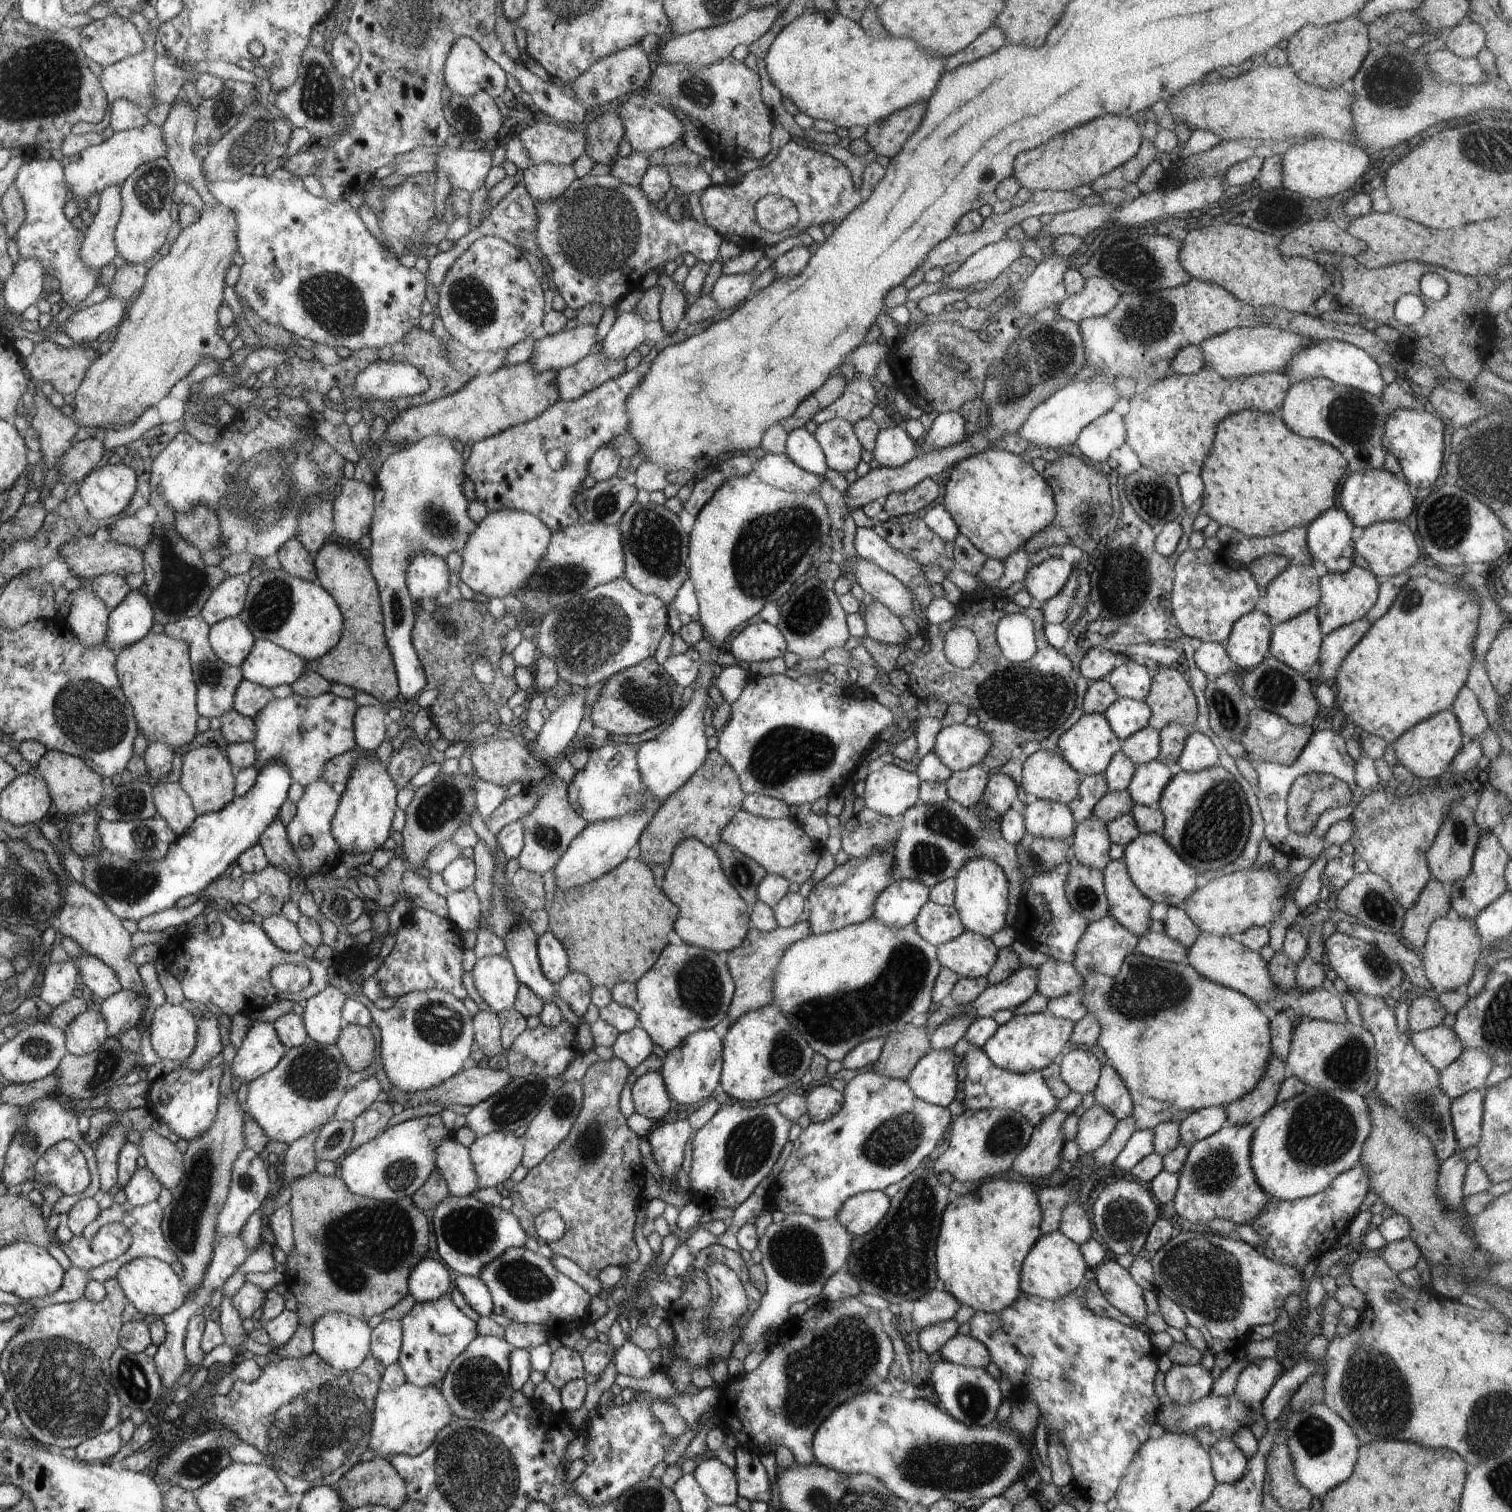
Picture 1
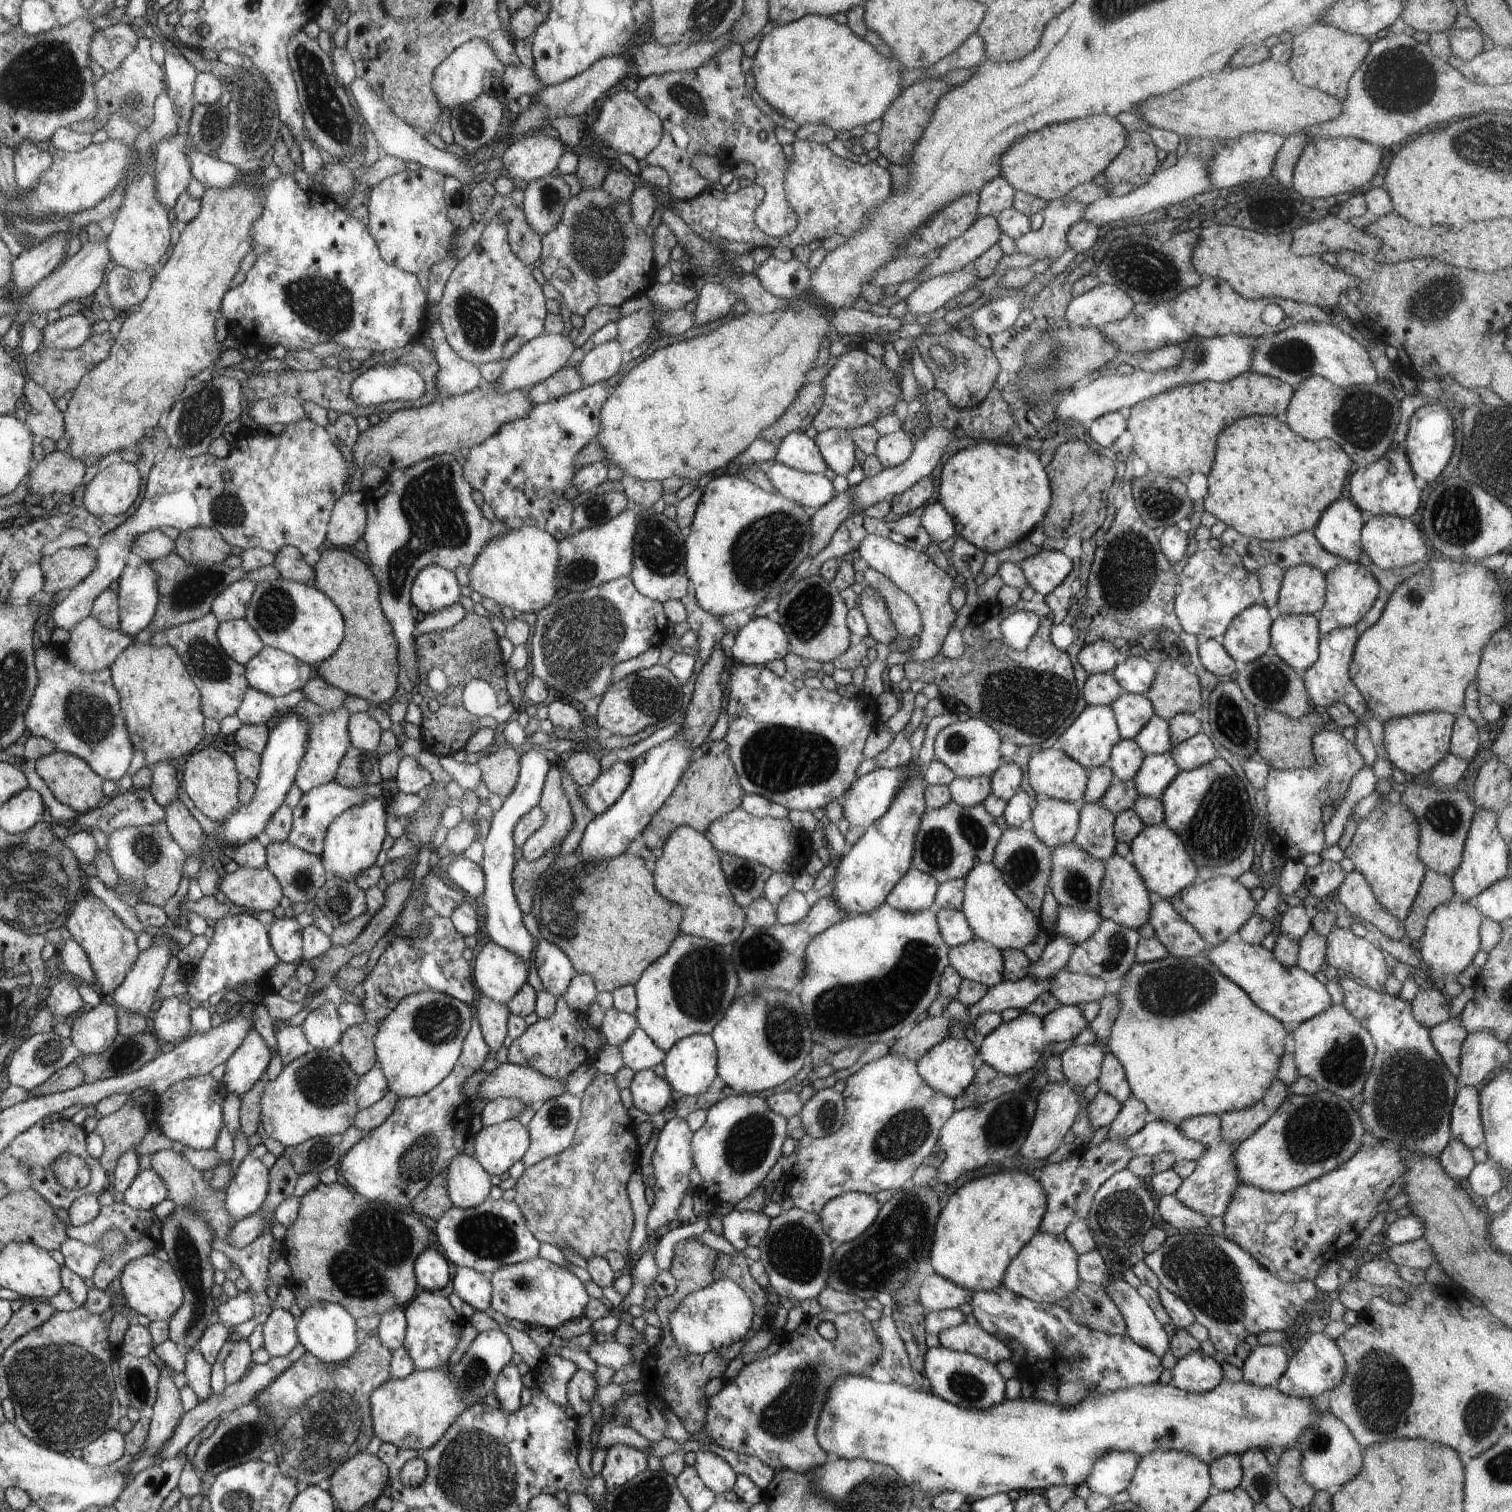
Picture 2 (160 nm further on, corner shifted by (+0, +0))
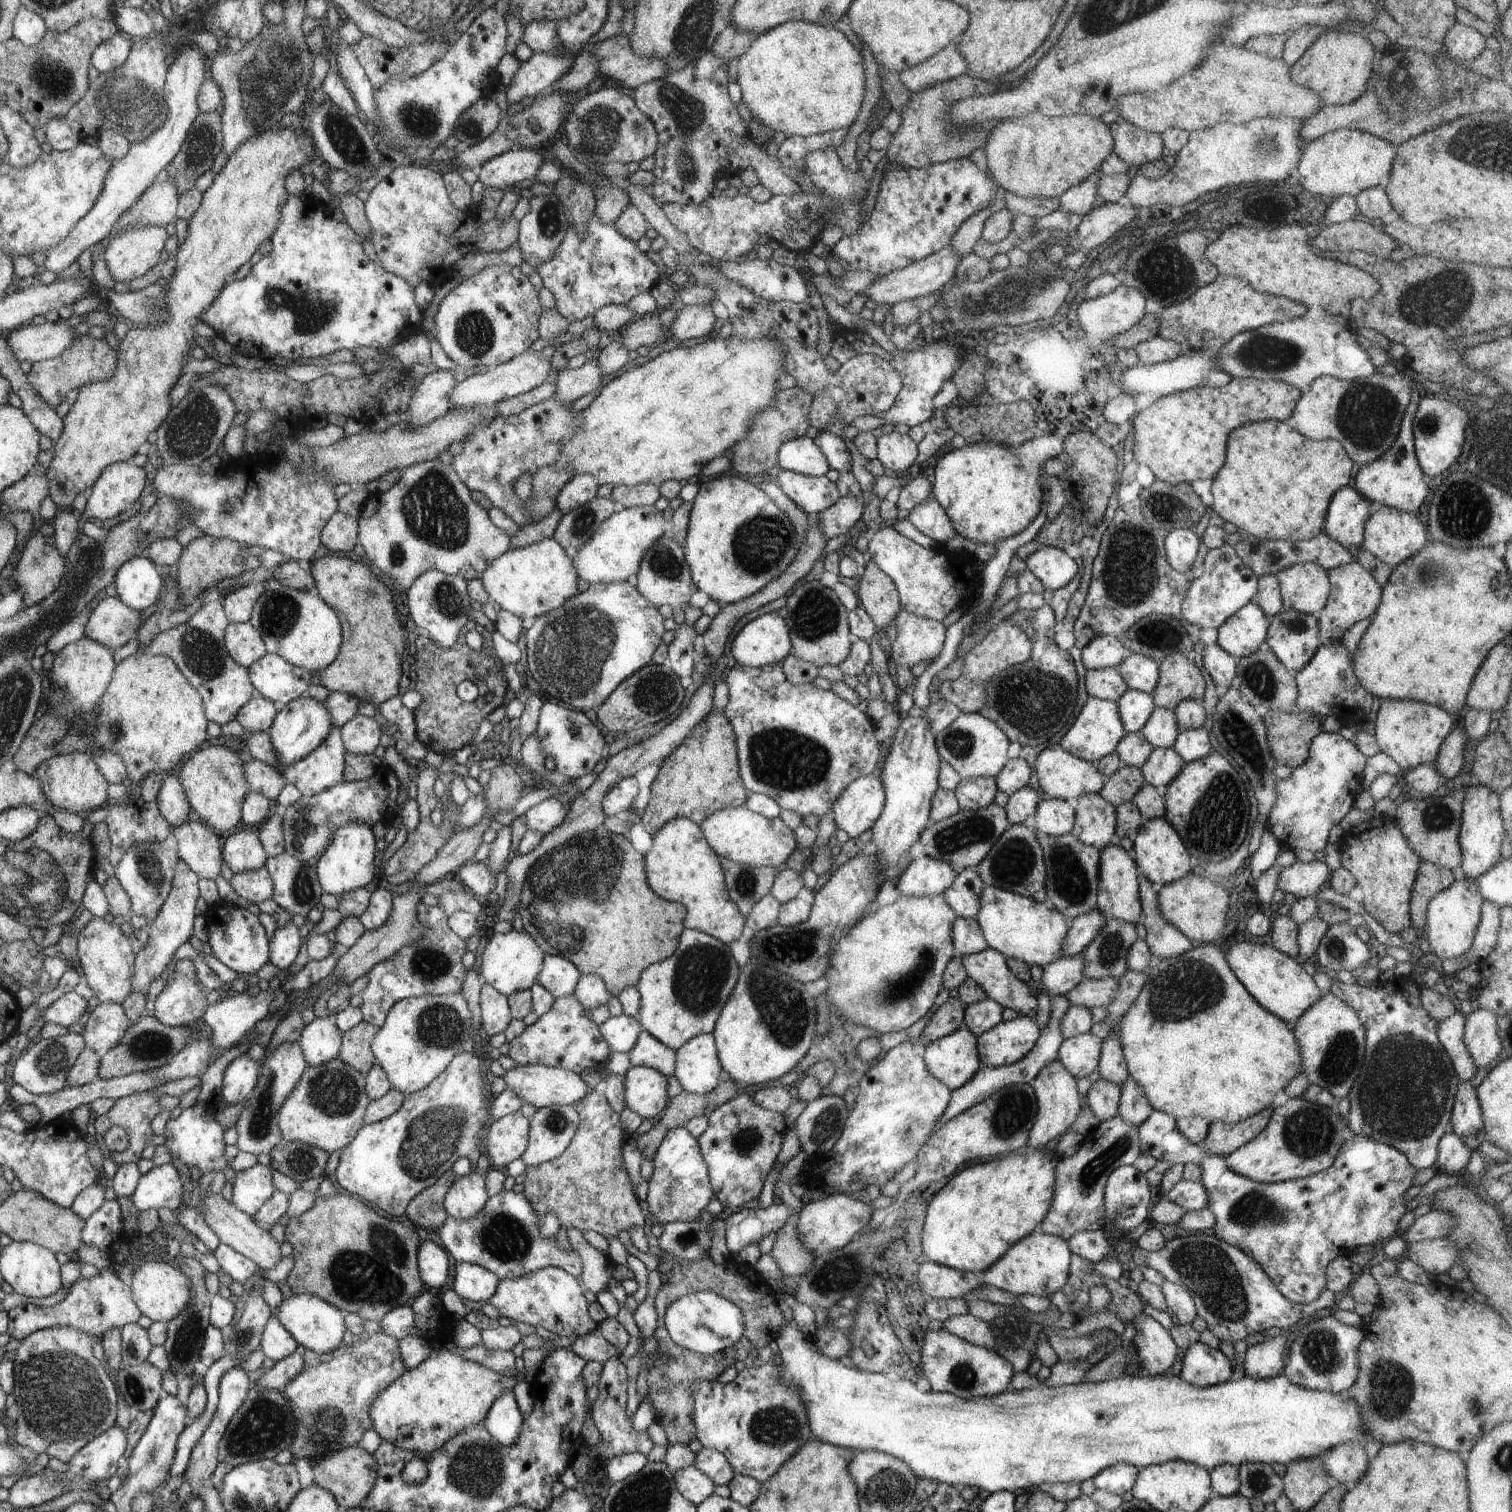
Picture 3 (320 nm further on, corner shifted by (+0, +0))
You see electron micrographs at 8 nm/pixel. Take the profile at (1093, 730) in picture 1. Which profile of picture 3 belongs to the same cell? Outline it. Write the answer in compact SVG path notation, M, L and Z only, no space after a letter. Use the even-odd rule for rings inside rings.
M1089 696L1083 707L1077 710L1077 714L1073 717L1058 744L1070 754L1094 763L1099 758L1114 751L1116 745L1124 738L1126 733L1117 703Z

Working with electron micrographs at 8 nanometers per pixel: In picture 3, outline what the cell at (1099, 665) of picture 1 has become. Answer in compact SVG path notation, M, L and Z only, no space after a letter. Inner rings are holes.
M1110 633L1094 637L1081 652L1081 661L1088 669L1114 667L1128 658L1132 652L1126 650L1120 640Z

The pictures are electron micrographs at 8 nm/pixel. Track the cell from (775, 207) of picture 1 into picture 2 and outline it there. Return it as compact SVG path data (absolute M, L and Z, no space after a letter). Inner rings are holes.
M728 43L721 51L718 51L712 58L709 58L702 66L689 71L676 71L661 75L650 75L643 78L635 90L635 95L658 115L662 121L663 137L657 147L645 158L649 165L656 165L666 170L670 177L668 190L670 194L678 200L692 200L704 193L709 182L704 179L698 170L692 167L692 162L696 156L720 156L720 152L728 154L734 152L734 164L736 162L750 163L756 169L755 182L764 190L766 196L754 214L754 222L758 224L768 236L774 239L787 239L791 232L796 230L798 221L797 214L787 201L785 177L789 162L782 152L782 146L778 144L774 136L774 126L772 122L754 106L750 98L746 98L746 88L744 88L744 74L742 74L742 45L738 43Z

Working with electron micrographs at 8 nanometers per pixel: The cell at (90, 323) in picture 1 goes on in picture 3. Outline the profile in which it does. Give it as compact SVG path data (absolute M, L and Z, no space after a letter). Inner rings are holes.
M46 321L41 325L24 324L7 336L8 348L20 362L43 361L62 354L73 341L72 327Z

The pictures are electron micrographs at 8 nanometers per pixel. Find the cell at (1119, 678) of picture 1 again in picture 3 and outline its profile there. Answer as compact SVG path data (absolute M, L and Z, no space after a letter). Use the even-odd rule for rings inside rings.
M1132 650L1131 655L1115 667L1129 689L1153 694L1159 679L1159 664L1155 660Z

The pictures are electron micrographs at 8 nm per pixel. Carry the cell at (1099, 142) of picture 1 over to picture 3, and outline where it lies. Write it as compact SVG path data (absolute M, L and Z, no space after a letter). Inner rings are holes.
M1026 114L1008 120L989 130L984 149L987 170L1004 191L1021 197L1059 197L1071 186L1080 184L1094 171L1100 170L1105 158L1113 151L1114 139L1109 125L1092 116L1064 116L1046 118L1042 114Z

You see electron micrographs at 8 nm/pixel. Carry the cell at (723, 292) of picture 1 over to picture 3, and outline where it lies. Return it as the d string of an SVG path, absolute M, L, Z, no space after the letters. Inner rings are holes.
M686 305L671 324L668 335L676 341L687 341L690 338L706 336L716 322L716 316L710 305Z

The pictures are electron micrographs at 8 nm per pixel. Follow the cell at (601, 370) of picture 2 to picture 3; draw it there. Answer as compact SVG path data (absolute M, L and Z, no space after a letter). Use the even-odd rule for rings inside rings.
M596 358L586 361L578 369L567 369L559 372L556 381L556 388L553 394L555 401L561 404L572 405L582 396L594 393L602 380Z

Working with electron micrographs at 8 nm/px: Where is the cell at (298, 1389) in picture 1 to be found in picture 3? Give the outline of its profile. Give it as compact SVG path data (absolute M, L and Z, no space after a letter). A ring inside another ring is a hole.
M380 1331L355 1338L350 1346L342 1343L330 1352L304 1352L305 1367L281 1391L289 1400L298 1420L300 1442L289 1449L295 1459L314 1459L332 1451L356 1445L365 1432L375 1430L371 1406L379 1394L407 1372L394 1335Z

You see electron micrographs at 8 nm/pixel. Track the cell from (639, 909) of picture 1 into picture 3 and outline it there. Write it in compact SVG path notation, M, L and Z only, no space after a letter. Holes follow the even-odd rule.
M586 831L567 840L563 847L542 856L527 874L526 882L521 888L517 913L520 914L523 927L527 933L536 939L536 942L539 943L546 955L566 957L575 963L584 975L601 976L613 996L618 996L628 987L636 986L647 966L670 958L675 953L675 950L679 948L684 930L689 929L686 923L687 907L682 903L674 903L668 899L663 899L651 889L647 877L647 854L644 854L644 850L640 850L640 846L636 846L636 842L632 842L632 838L617 835L616 833L593 834L593 832Z

